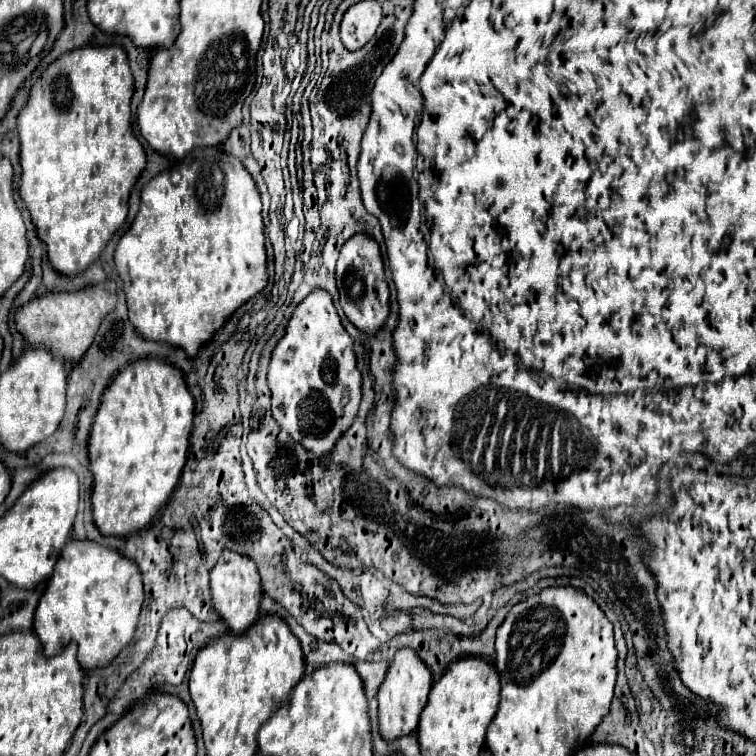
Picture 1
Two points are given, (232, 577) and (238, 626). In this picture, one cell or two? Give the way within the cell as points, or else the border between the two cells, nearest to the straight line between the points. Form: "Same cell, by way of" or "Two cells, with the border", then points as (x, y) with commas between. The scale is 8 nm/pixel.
Same cell, by way of (237, 602)

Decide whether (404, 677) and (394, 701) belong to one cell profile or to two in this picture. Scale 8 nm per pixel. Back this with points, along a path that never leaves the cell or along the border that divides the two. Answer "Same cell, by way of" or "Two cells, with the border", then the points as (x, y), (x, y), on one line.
Same cell, by way of (400, 689)

